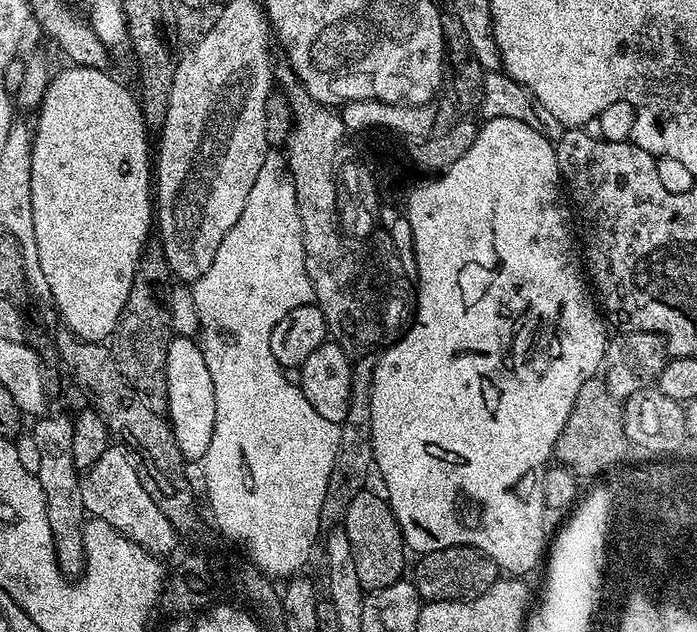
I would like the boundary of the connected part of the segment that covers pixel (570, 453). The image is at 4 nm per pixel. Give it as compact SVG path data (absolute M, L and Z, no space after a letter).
M593 378L582 382L582 390L578 390L576 406L570 418L566 418L566 426L562 426L562 434L554 449L556 460L568 460L579 472L597 472L604 465L613 461L624 452L624 435L621 432L620 412L617 412L619 400L610 394L603 379Z

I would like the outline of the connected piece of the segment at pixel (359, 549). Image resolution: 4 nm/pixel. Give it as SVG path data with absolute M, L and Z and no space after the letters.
M359 492L354 502L350 502L342 521L346 538L350 538L350 550L354 554L354 566L358 570L358 582L365 590L385 588L398 582L405 575L404 536L400 533L396 516L387 499L377 492Z

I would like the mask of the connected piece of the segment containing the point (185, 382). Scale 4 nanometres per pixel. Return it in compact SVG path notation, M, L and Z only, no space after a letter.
M173 335L172 341L168 343L166 386L166 416L185 461L203 461L206 450L210 450L210 438L214 434L214 382L210 382L210 369L206 367L206 358L193 337Z

